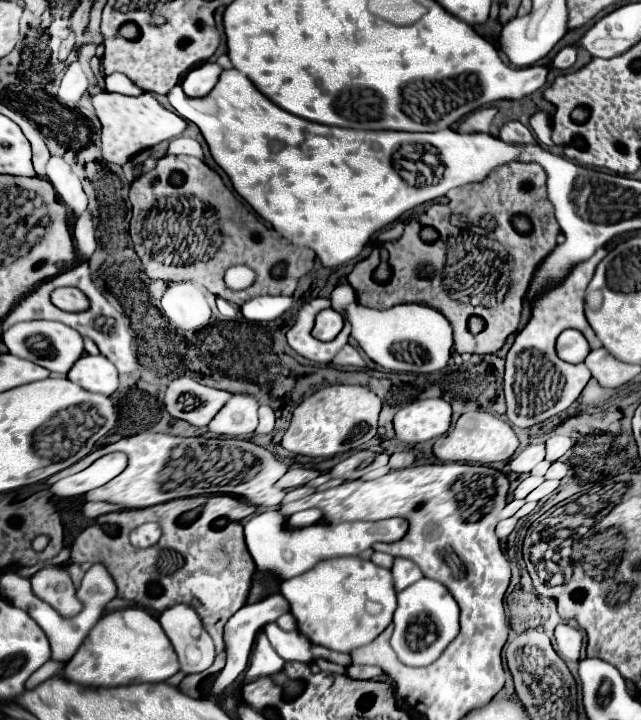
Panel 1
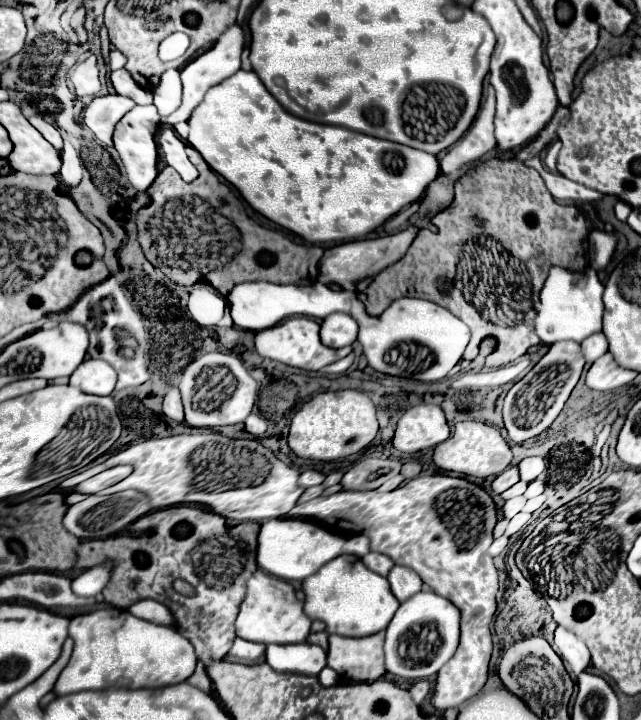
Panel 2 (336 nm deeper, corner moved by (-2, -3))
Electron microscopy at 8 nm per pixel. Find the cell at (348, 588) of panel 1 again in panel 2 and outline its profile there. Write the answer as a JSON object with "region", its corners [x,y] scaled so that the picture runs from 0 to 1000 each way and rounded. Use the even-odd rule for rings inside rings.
{"region":[[[527,772],[471,808],[474,850],[484,861],[509,867],[512,881],[565,886],[602,875],[624,836],[608,822],[605,806],[568,786],[559,772]]]}

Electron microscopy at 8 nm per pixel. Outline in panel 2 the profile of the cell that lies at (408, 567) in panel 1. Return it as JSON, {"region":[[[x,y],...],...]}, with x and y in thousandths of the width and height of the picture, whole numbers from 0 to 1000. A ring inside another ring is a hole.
{"region":[[[615,786],[605,797],[605,808],[612,814],[612,825],[630,836],[637,833],[640,828],[646,828],[649,822],[658,819],[658,806],[649,794],[643,794],[640,789],[633,786]]]}

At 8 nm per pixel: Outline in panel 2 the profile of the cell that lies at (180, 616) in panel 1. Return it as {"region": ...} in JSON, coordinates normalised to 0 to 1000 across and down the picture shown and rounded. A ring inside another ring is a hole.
{"region":[[[222,833],[215,839],[206,839],[200,844],[200,850],[212,853],[215,858],[225,858],[231,864],[240,864],[240,867],[256,867],[256,869],[265,869],[265,872],[275,872],[275,858],[268,853],[268,847],[243,833]]]}

